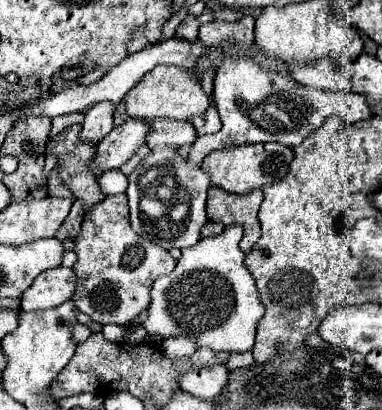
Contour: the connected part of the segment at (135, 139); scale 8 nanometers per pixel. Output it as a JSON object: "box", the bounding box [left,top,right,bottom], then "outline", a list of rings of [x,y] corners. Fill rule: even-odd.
{"box":[94,119,148,171],"outline":[[[128,119],[126,123],[114,127],[112,133],[98,141],[94,167],[100,171],[110,171],[124,165],[136,149],[146,143],[148,127],[148,121],[142,119]]]}

